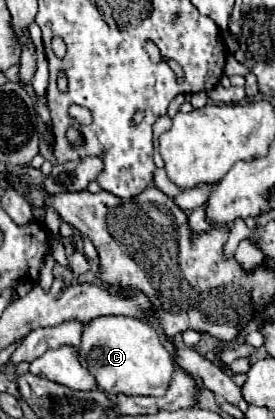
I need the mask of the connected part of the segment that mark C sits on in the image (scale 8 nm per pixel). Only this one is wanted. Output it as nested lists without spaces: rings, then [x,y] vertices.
[[[106,315],[84,323],[78,361],[94,375],[98,387],[110,397],[120,393],[158,397],[160,385],[168,387],[174,373],[174,361],[164,349],[160,335],[146,321],[124,315]]]

